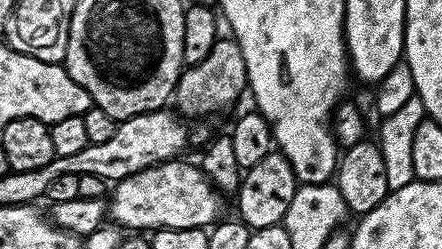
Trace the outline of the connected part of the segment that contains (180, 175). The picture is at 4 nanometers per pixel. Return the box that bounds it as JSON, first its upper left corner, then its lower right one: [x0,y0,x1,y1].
[109,158,220,230]

